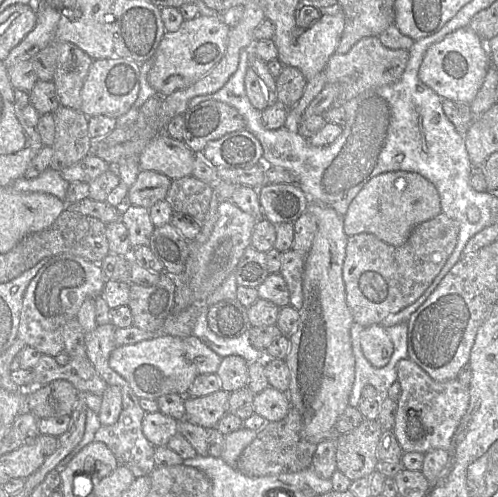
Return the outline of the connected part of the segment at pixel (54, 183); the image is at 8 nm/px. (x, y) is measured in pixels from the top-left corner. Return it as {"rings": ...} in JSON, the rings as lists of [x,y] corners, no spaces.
{"rings":[[[48,167],[36,178],[27,179],[22,177],[11,186],[19,192],[47,193],[65,201],[69,185],[70,183],[61,177],[60,172]]]}

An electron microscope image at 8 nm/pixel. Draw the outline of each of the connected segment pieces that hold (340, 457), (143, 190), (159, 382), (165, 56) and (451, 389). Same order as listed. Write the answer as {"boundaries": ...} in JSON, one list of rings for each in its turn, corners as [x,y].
{"boundaries":[[[[364,420],[357,428],[337,436],[337,470],[351,481],[379,470],[377,446],[384,429],[377,420]]],[[[140,171],[136,181],[128,188],[126,203],[151,208],[164,200],[172,180],[156,171]]],[[[171,335],[118,346],[110,356],[109,365],[129,383],[140,399],[158,399],[166,394],[186,396],[199,375],[196,366],[185,356],[183,339]]],[[[198,15],[183,21],[174,32],[165,32],[153,56],[148,82],[157,95],[165,97],[188,88],[208,74],[225,53],[230,28],[220,16]]],[[[409,358],[397,364],[401,395],[393,432],[404,452],[427,453],[435,449],[453,451],[455,435],[470,402],[469,386],[457,379],[436,381]]]]}

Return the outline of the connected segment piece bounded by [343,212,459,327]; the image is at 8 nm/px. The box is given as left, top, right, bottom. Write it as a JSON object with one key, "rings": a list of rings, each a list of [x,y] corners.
{"rings":[[[441,212],[434,218],[427,220],[414,228],[408,240],[401,246],[395,246],[389,244],[388,242],[378,238],[377,236],[369,233],[360,233],[357,235],[353,235],[348,237],[347,246],[346,246],[346,256],[343,264],[343,280],[345,283],[346,289],[346,300],[347,304],[352,312],[355,323],[362,325],[363,327],[368,327],[371,325],[379,325],[381,324],[389,315],[395,314],[413,302],[415,302],[433,283],[437,275],[440,273],[441,269],[447,262],[448,258],[454,251],[459,234],[459,226],[458,223],[452,219],[450,219],[445,213]]]}

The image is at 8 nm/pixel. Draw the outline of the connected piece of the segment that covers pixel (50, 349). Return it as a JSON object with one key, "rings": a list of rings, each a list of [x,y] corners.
{"rings":[[[60,254],[49,259],[46,265],[32,279],[25,292],[20,312],[18,338],[25,346],[38,350],[42,355],[55,357],[64,352],[63,328],[65,324],[77,317],[77,313],[88,298],[96,298],[102,294],[107,279],[97,263],[71,254]]]}

